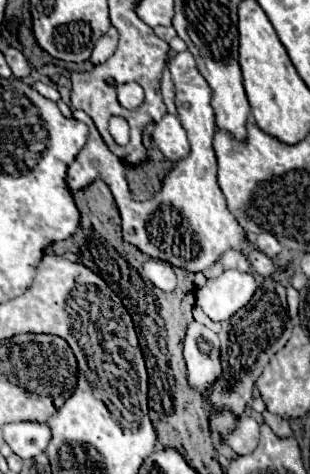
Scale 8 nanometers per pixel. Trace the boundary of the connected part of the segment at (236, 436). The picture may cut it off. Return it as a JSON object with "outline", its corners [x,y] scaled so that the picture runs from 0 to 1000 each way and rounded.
{"outline":[[[777,882],[771,903],[732,924],[732,941],[745,941],[765,958],[803,958],[829,945],[835,932],[835,895],[816,882]]]}

